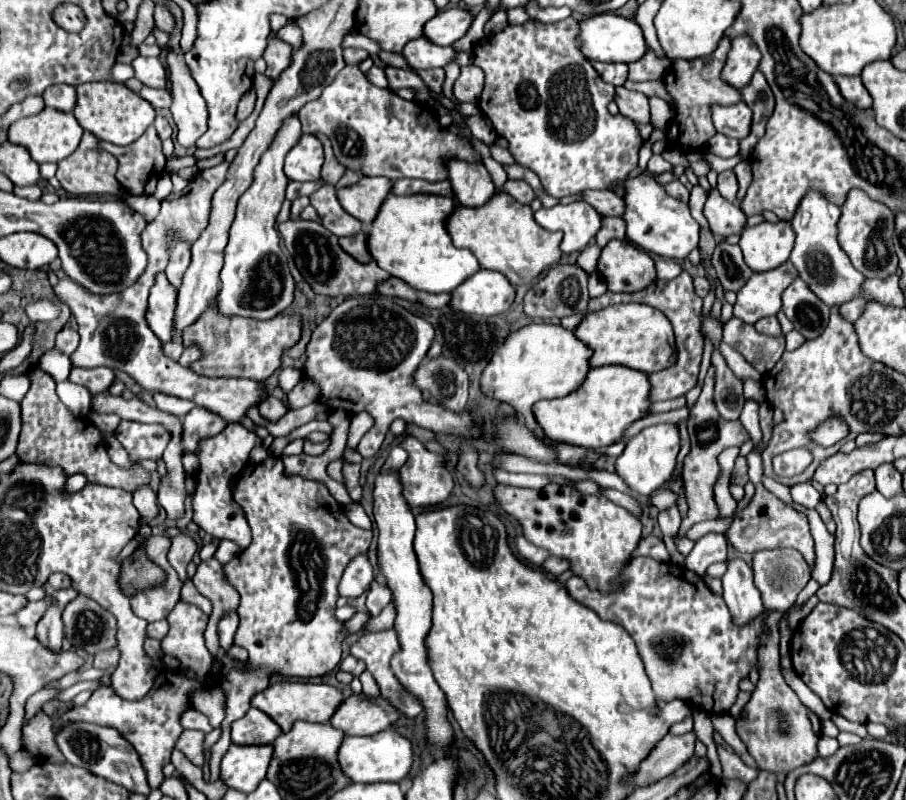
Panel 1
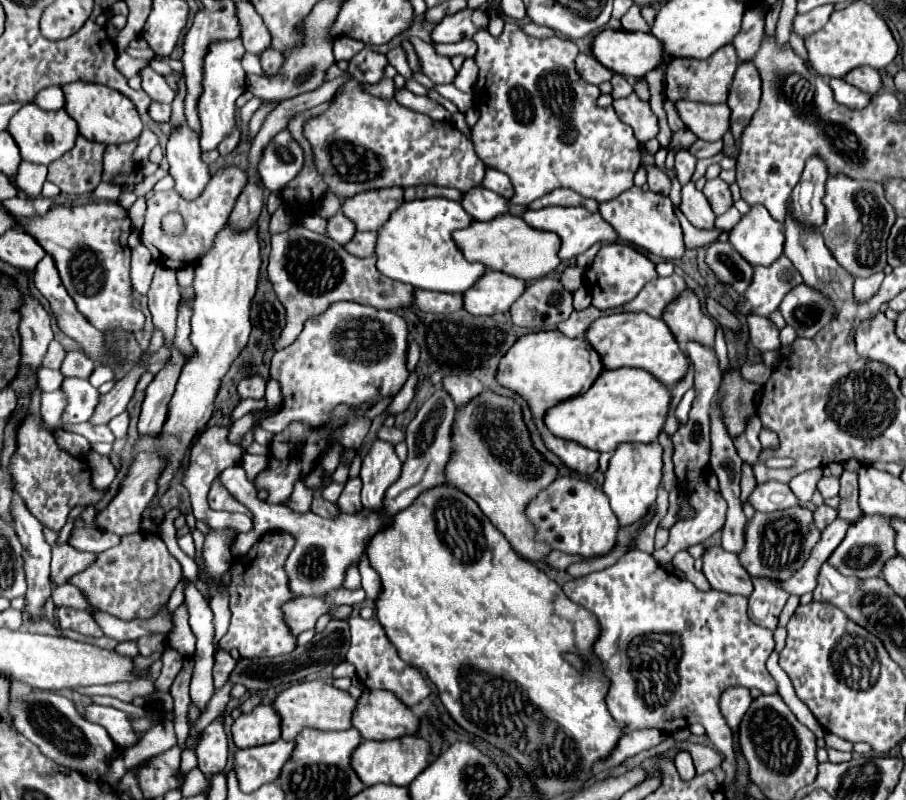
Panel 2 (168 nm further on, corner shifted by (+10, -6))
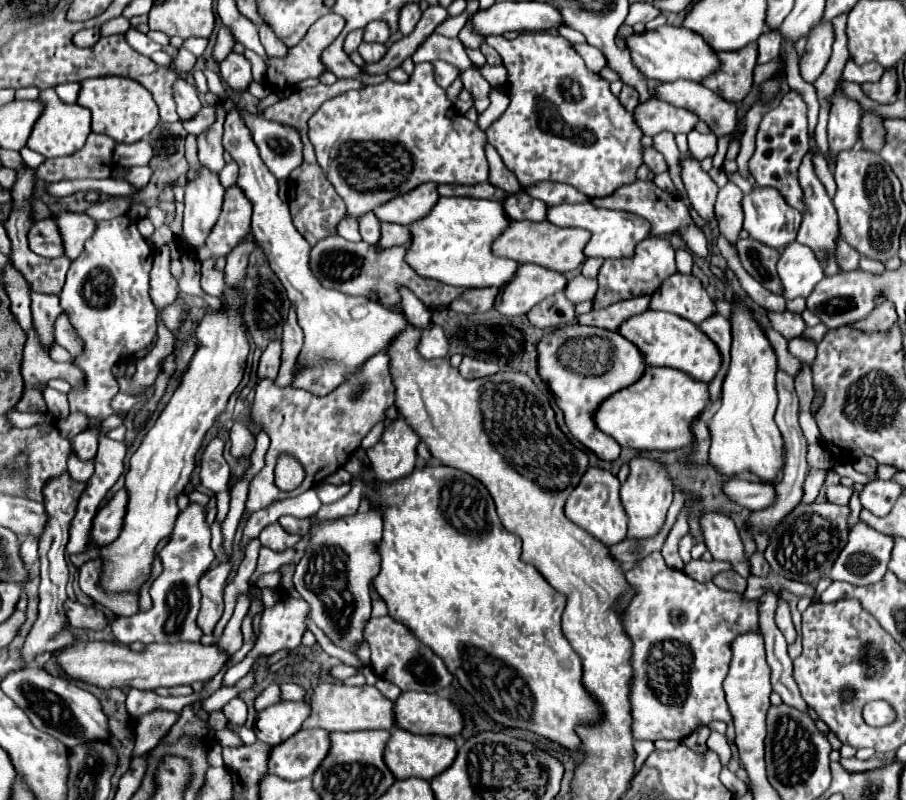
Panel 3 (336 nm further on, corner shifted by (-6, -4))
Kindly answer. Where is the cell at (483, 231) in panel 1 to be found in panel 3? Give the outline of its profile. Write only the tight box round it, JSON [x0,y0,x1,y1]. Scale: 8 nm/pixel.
[492,219,590,272]

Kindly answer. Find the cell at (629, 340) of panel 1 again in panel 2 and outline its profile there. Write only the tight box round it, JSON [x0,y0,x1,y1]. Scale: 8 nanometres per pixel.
[586,312,688,388]

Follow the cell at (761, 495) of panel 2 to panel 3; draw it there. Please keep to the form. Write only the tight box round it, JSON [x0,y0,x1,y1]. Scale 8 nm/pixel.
[724,478,776,510]

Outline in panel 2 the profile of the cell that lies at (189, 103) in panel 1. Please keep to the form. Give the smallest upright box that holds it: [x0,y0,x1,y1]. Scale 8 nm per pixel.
[166,128,210,200]

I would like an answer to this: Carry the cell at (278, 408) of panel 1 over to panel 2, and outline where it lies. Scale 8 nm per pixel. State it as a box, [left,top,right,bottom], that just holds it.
[238,374,266,398]

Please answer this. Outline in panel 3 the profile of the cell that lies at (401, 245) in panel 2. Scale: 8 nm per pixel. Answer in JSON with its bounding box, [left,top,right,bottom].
[406,198,518,288]

